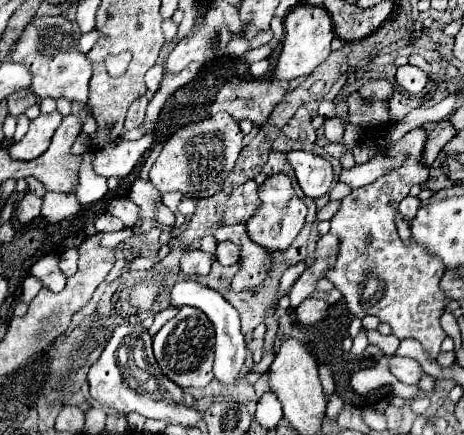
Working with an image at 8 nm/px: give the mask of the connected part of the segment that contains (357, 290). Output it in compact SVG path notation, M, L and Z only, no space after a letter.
M382 123L382 125L376 125L376 127L368 127L360 139L360 145L364 147L370 147L374 151L380 151L388 157L396 157L396 153L404 153L404 163L378 177L376 181L372 181L370 185L364 185L360 189L354 189L340 205L340 209L336 211L336 215L330 219L330 233L334 233L338 239L340 239L340 251L338 251L338 257L336 257L336 263L334 267L326 269L326 279L334 283L334 287L344 295L344 301L346 301L346 307L352 315L358 315L358 317L364 317L366 313L372 313L376 315L382 323L388 323L392 327L392 333L398 337L398 339L406 339L406 337L412 337L412 339L418 339L424 347L424 351L430 355L430 359L438 357L440 353L440 343L444 341L446 333L444 329L440 327L440 315L444 311L444 293L440 291L438 283L440 283L440 277L444 275L444 265L438 257L428 257L428 253L424 251L415 241L411 238L411 242L405 244L400 241L398 233L396 233L396 223L394 223L394 213L402 199L408 195L408 191L414 187L414 185L424 185L428 181L428 175L430 175L430 167L424 163L422 155L424 155L424 145L426 145L426 139L428 139L428 131L424 127L418 127L418 129L412 129L408 131L396 145L386 145L386 131L388 131L390 125Z

